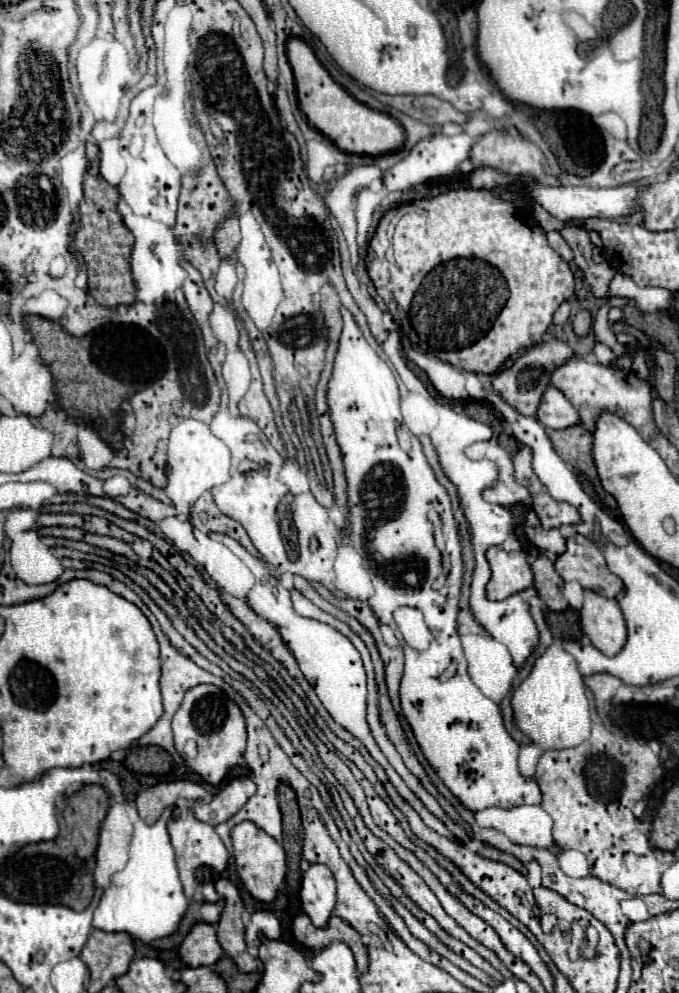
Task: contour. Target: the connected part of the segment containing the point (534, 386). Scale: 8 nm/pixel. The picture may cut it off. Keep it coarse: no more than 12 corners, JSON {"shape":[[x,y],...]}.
{"shape":[[559,341],[529,349],[493,375],[493,389],[537,415],[551,373],[573,357]]}

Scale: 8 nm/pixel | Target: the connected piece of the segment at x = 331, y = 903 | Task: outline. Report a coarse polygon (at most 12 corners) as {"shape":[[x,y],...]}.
{"shape":[[325,865],[301,877],[301,907],[315,927],[327,927],[337,883]]}

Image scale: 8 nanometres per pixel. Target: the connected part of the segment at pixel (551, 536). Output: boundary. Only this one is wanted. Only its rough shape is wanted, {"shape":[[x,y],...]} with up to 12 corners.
{"shape":[[527,515],[525,535],[545,551],[561,555],[565,539],[559,529],[543,529]]}

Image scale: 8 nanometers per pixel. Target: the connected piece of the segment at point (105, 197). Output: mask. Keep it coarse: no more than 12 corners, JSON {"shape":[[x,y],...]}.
{"shape":[[85,177],[73,249],[105,307],[135,303],[135,243],[117,189]]}

